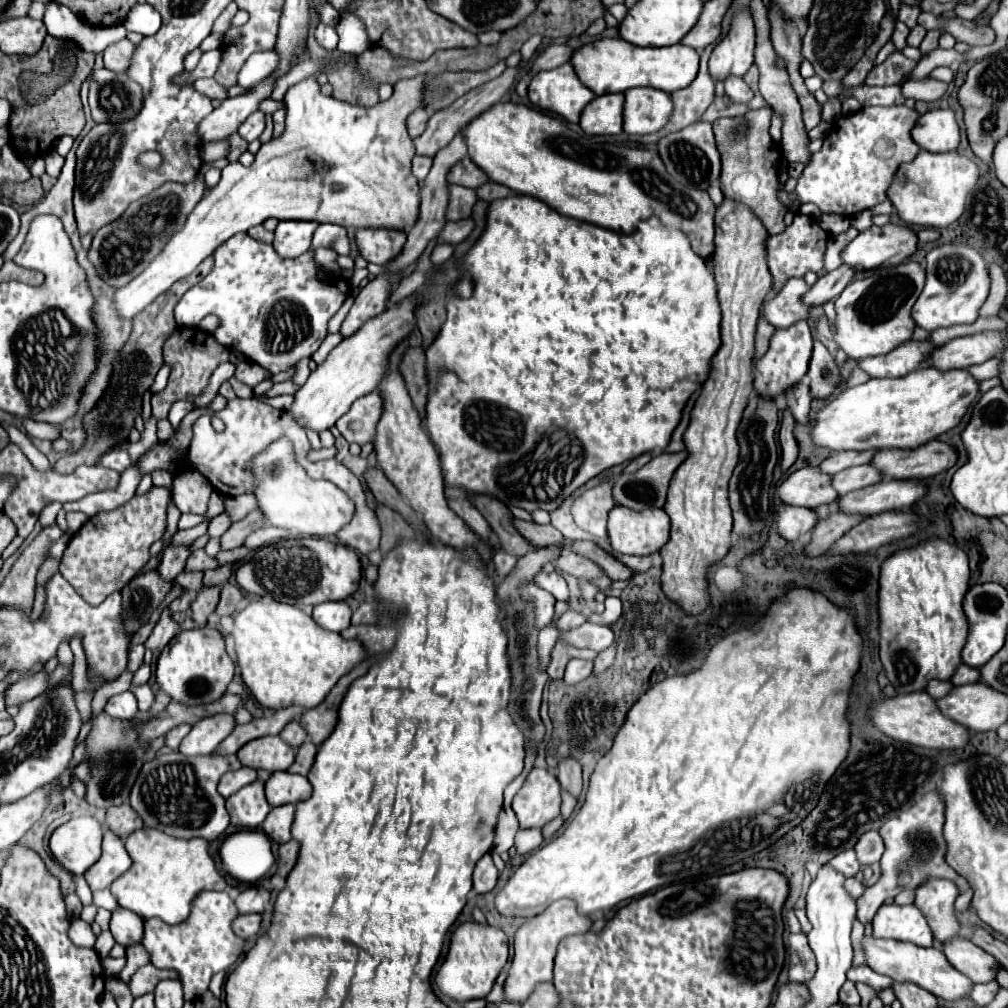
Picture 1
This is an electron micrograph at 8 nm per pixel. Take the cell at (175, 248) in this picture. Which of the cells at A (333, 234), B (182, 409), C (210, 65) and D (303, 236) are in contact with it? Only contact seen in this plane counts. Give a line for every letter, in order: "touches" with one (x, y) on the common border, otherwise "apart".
A: touches (334, 224)
B: apart
C: apart
D: touches (300, 220)

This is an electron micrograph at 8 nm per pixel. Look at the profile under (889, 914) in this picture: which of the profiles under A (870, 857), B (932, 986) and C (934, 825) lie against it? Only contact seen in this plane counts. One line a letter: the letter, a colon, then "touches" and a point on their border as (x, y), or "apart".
A: apart
B: touches (903, 940)
C: touches (876, 911)

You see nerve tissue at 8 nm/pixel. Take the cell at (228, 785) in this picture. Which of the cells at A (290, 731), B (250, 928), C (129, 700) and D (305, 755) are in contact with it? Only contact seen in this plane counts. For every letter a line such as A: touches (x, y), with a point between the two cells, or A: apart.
A: apart
B: apart
C: apart
D: apart

